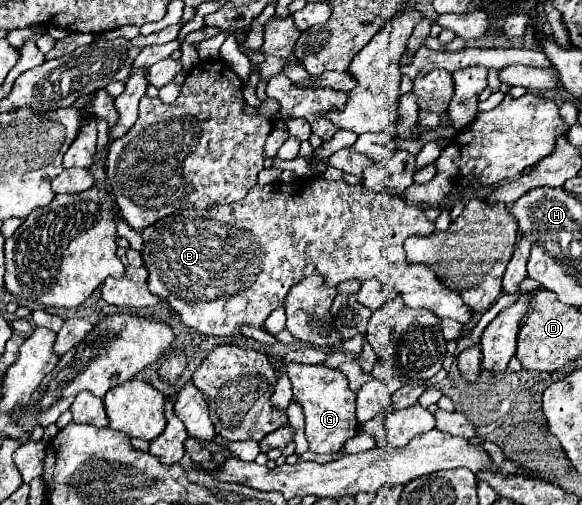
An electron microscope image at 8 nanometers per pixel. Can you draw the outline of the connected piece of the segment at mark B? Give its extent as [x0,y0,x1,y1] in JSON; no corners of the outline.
[140,175,472,337]

